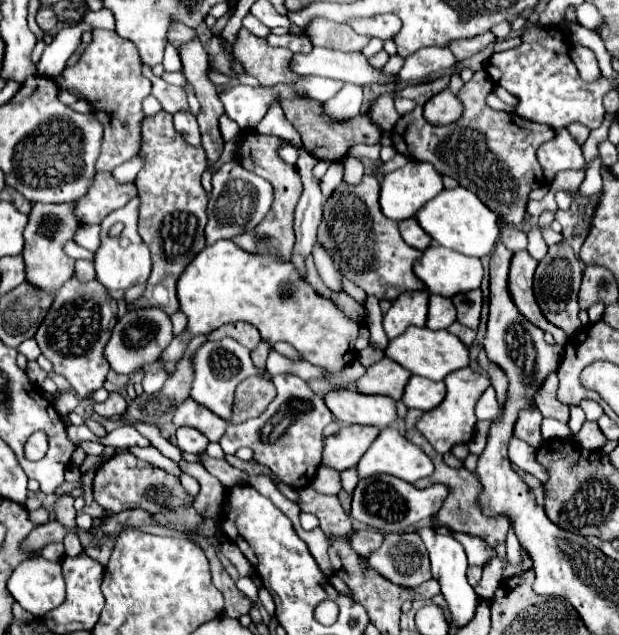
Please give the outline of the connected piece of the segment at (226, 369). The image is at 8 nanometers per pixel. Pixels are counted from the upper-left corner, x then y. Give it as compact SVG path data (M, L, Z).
M224 338L220 342L206 342L194 356L194 372L196 372L196 378L192 382L190 396L198 404L206 406L208 410L212 410L216 416L220 416L226 422L230 422L230 418L232 418L234 390L240 384L240 380L244 380L248 376L264 376L260 368L254 366L254 362L250 358L250 350L240 346L232 338Z

